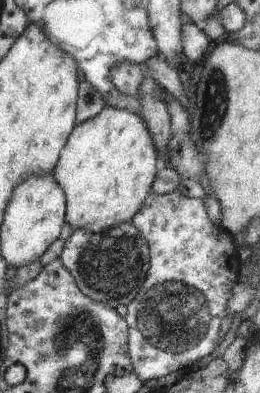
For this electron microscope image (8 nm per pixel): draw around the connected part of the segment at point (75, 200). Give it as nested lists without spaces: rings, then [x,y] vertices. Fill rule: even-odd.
[[[106,106],[94,118],[77,124],[72,129],[66,146],[61,150],[52,172],[58,186],[63,188],[65,222],[71,226],[71,232],[86,229],[100,233],[120,223],[130,223],[151,191],[160,165],[159,153],[140,115]]]

